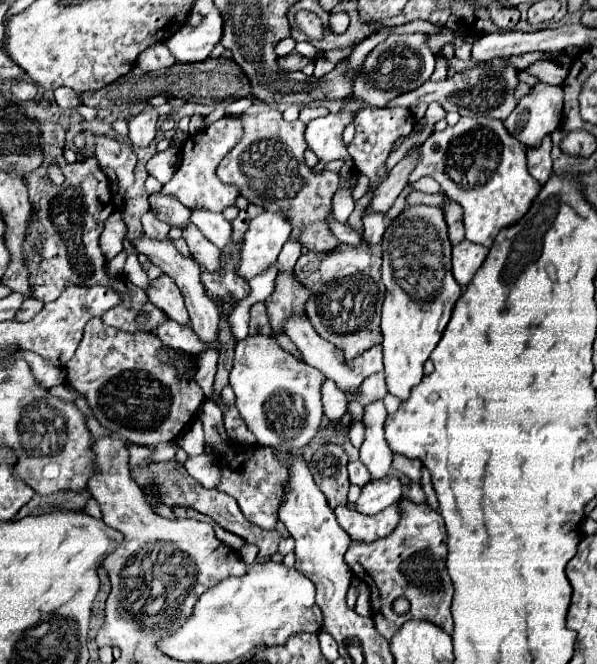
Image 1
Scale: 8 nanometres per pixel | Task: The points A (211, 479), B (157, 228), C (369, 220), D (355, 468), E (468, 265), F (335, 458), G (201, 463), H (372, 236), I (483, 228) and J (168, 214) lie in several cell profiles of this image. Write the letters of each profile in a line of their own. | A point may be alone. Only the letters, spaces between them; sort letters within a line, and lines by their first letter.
A G
B
C H
D
E
F
I
J

